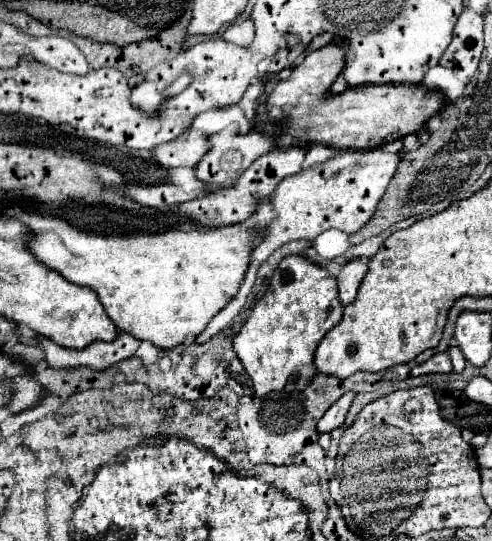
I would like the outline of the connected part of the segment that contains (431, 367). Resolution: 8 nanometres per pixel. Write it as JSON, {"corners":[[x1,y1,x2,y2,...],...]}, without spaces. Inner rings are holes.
{"corners":[[434,354,430,360,422,362,420,366,412,368,412,376,424,376,424,374,446,374,446,372,452,372,452,364,450,364,450,358,448,354]]}

